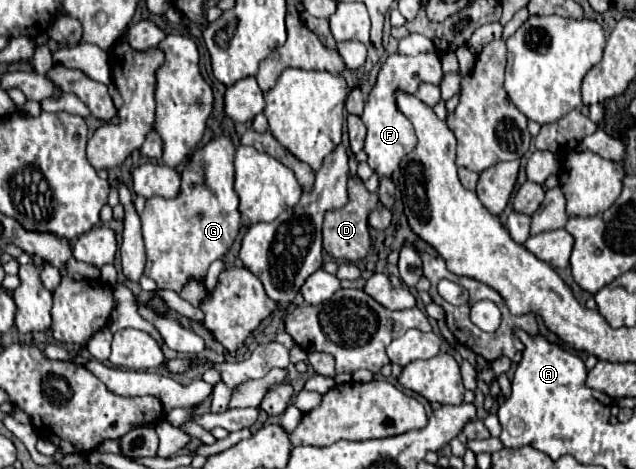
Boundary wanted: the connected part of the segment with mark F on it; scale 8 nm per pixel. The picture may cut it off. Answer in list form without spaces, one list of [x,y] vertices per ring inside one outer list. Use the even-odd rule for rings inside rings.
[[[421,53],[421,55],[415,55],[415,57],[389,55],[387,61],[381,65],[381,71],[377,75],[377,83],[369,91],[369,97],[367,97],[367,103],[365,103],[365,113],[361,115],[363,123],[367,127],[367,137],[365,137],[363,151],[367,153],[369,167],[379,177],[391,177],[393,171],[399,167],[401,159],[405,155],[409,155],[415,149],[415,143],[417,143],[417,137],[415,137],[415,131],[413,131],[411,123],[407,121],[407,117],[395,105],[395,91],[403,89],[407,93],[415,93],[419,81],[439,85],[441,77],[443,77],[443,71],[441,71],[441,61],[439,61],[437,53]]]

